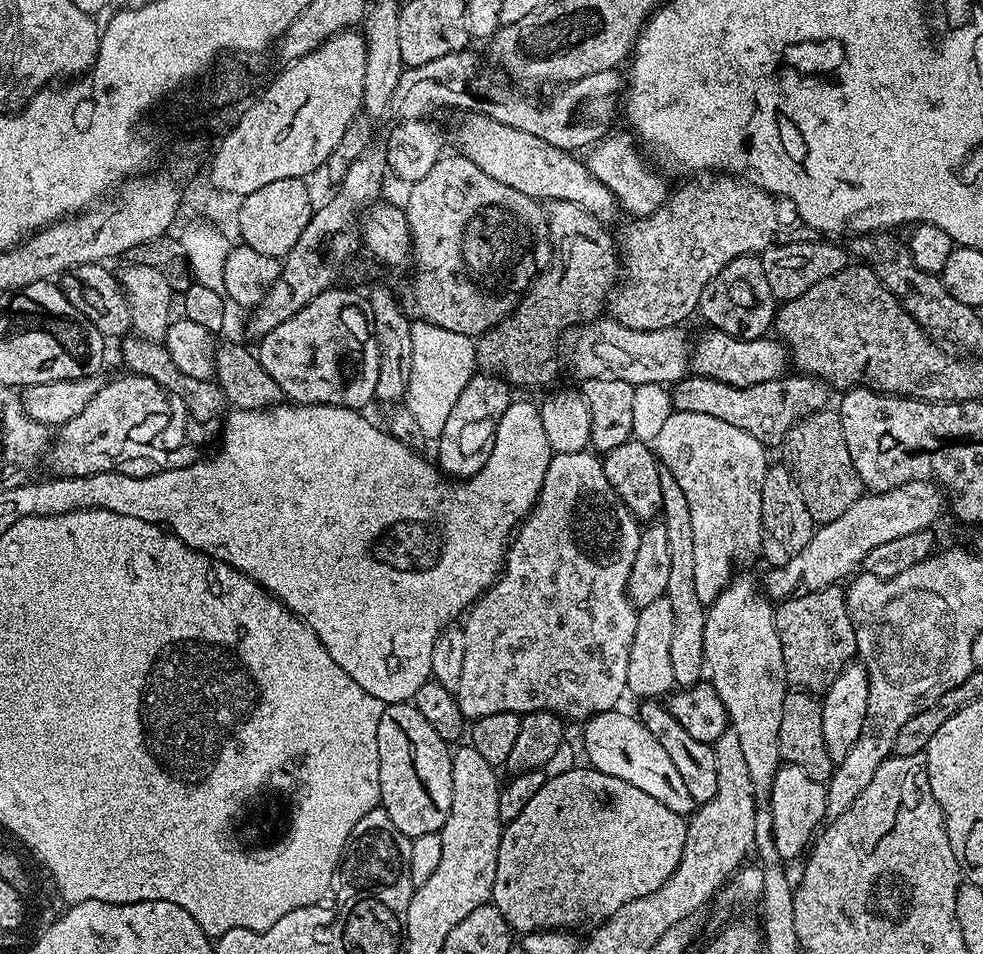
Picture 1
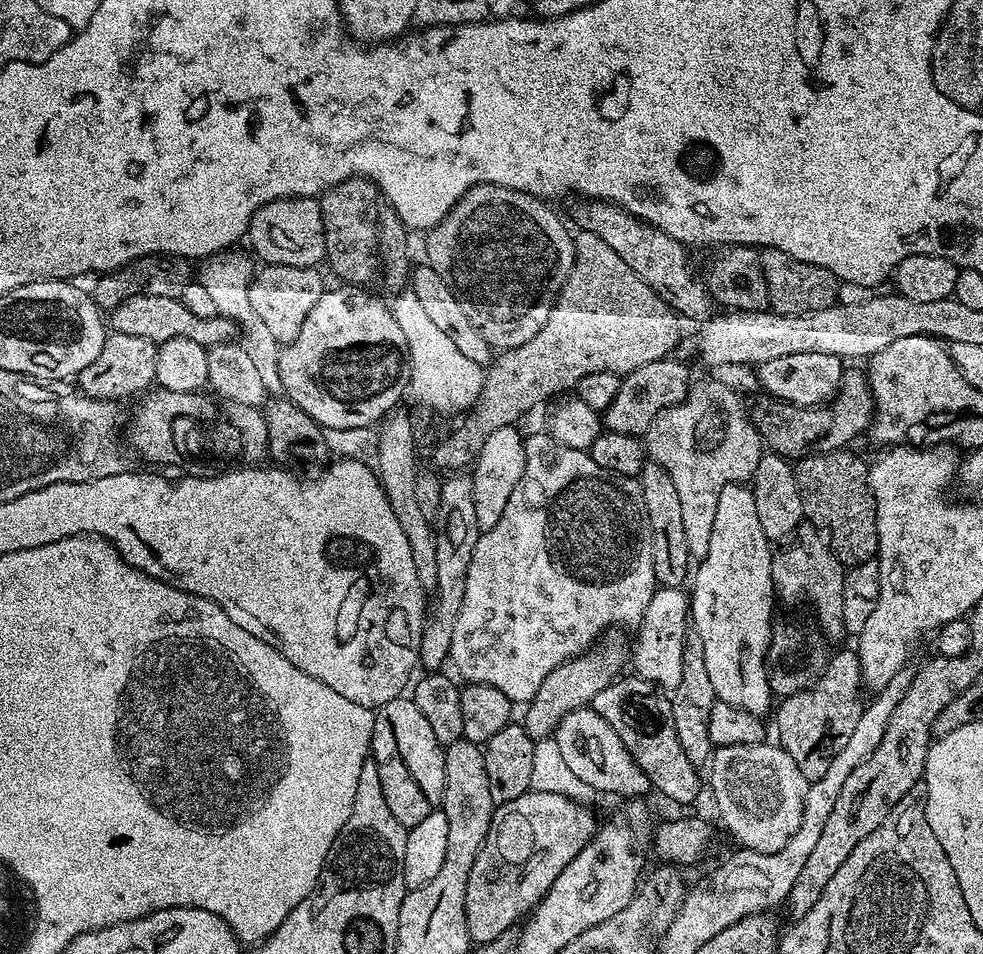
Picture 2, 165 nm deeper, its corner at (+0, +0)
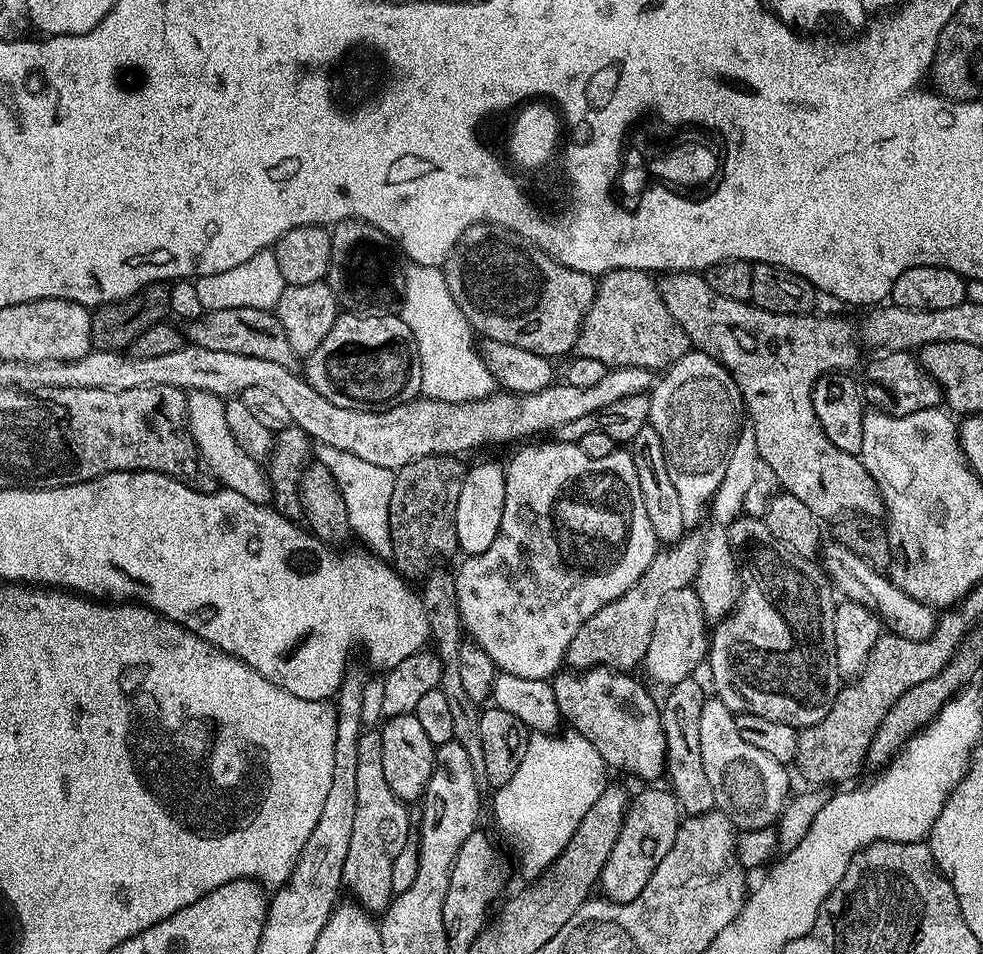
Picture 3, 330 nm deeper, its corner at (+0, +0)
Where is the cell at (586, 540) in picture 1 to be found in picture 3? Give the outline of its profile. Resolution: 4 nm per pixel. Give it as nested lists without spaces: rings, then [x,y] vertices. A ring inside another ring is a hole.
[[[528,442],[520,446],[525,448],[518,449],[508,460],[508,469],[504,472],[504,489],[502,489],[505,505],[502,509],[502,522],[494,542],[482,553],[465,555],[460,569],[455,569],[454,575],[460,622],[463,631],[470,637],[471,643],[482,646],[482,650],[490,654],[490,658],[496,663],[500,672],[514,674],[518,678],[551,681],[552,677],[561,671],[568,655],[570,642],[574,642],[574,634],[578,634],[582,622],[586,622],[590,614],[598,614],[602,606],[626,594],[626,590],[630,590],[630,586],[634,586],[634,582],[638,582],[638,578],[646,574],[646,566],[650,566],[650,562],[658,551],[658,541],[654,534],[654,526],[650,526],[650,517],[646,514],[646,502],[642,502],[642,486],[638,486],[638,470],[634,470],[634,458],[631,451],[617,450],[606,454],[606,458],[595,460],[586,458],[586,454],[582,454],[579,443],[534,443],[538,442]]]

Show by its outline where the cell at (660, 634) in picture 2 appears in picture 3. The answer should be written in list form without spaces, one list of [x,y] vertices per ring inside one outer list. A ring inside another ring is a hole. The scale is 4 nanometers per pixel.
[[[695,587],[674,590],[662,610],[658,610],[658,619],[654,621],[654,634],[650,634],[650,650],[646,650],[643,667],[663,686],[671,686],[689,679],[696,667],[705,663],[710,643],[710,628],[706,623],[701,603]]]

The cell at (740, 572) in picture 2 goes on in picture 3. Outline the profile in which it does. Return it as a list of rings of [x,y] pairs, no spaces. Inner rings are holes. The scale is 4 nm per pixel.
[[[751,422],[745,423],[736,434],[736,441],[732,443],[730,458],[726,462],[726,474],[722,474],[722,482],[710,501],[710,516],[716,525],[707,529],[704,537],[704,553],[700,569],[694,581],[698,594],[698,602],[709,621],[719,622],[732,611],[738,599],[738,560],[734,555],[732,543],[728,540],[729,524],[733,524],[744,512],[746,490],[754,482],[756,465],[761,463],[756,449],[754,426]]]

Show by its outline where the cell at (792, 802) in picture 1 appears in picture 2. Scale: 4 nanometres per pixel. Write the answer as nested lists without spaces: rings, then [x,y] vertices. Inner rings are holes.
[[[775,743],[743,744],[742,746],[722,746],[716,748],[710,757],[712,768],[712,796],[716,799],[716,812],[724,823],[724,828],[737,841],[739,847],[755,852],[777,852],[790,842],[798,830],[804,813],[804,803],[808,793],[809,780],[798,770],[794,758]]]

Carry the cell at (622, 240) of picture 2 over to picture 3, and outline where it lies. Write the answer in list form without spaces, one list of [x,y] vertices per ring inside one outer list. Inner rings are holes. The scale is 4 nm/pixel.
[[[666,272],[659,277],[658,283],[660,293],[662,294],[662,302],[666,302],[666,310],[670,310],[670,314],[674,314],[674,319],[677,320],[678,326],[682,326],[682,330],[686,330],[689,345],[695,351],[705,352],[710,358],[714,358],[735,378],[743,407],[746,409],[747,419],[754,426],[754,438],[756,439],[758,454],[762,463],[770,466],[770,470],[774,470],[781,489],[790,494],[794,494],[794,498],[799,498],[805,506],[810,506],[810,510],[818,518],[840,515],[840,517],[843,517],[845,514],[855,514],[860,518],[883,517],[885,515],[884,499],[874,482],[874,478],[870,478],[870,474],[859,456],[846,454],[846,450],[838,450],[838,446],[834,446],[834,442],[830,442],[830,438],[826,438],[826,434],[818,422],[818,414],[814,414],[814,402],[812,401],[812,391],[820,376],[825,376],[828,372],[848,372],[859,362],[860,348],[856,345],[856,340],[858,342],[857,325],[855,323],[852,325],[850,321],[844,320],[845,317],[843,315],[805,314],[803,316],[795,316],[794,314],[778,314],[770,310],[762,310],[757,304],[747,300],[735,300],[734,298],[728,298],[725,295],[718,294],[717,291],[710,288],[706,276],[698,272]]]

